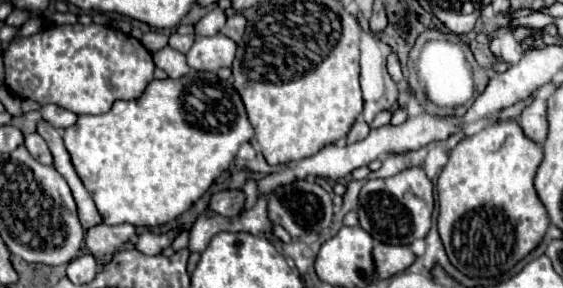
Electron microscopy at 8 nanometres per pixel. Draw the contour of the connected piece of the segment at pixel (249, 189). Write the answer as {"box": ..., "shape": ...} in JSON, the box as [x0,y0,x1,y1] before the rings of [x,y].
{"box":[243,179,258,211],"shape":[[[248,179],[243,187],[243,191],[247,196],[244,211],[250,210],[257,202],[258,194],[256,182],[253,179]]]}

